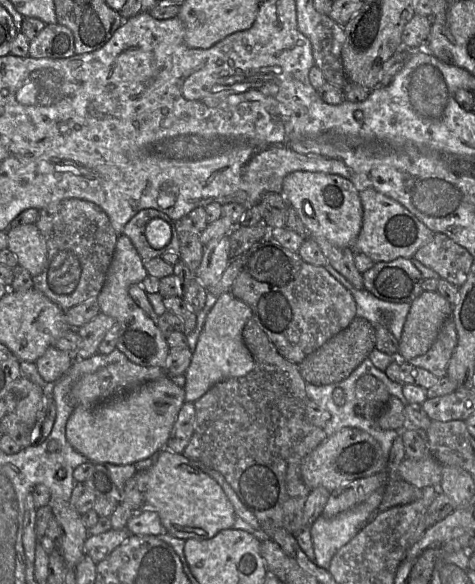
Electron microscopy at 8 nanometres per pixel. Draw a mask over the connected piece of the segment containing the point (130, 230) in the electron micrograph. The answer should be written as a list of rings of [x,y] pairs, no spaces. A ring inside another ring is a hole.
[[[148,208],[139,211],[136,215],[134,215],[124,226],[122,235],[128,237],[135,249],[137,250],[139,256],[143,261],[147,261],[149,259],[155,257],[161,257],[162,254],[168,253],[172,254],[173,251],[171,249],[171,243],[169,243],[163,249],[154,249],[152,248],[145,238],[145,229],[150,220],[160,218],[169,222],[172,226],[173,221],[158,210]]]

